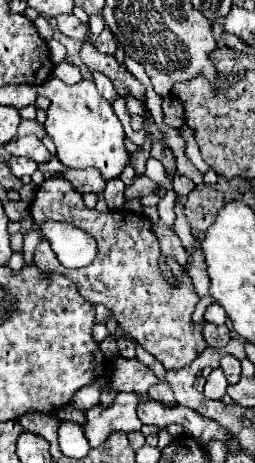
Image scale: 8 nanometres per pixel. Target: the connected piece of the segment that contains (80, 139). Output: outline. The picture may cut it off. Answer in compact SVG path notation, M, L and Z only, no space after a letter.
M51 74L37 86L37 94L51 100L47 108L45 132L57 146L57 158L69 168L95 166L101 170L105 180L117 178L129 160L125 150L125 132L113 112L113 106L97 92L95 84L91 80L81 80L67 86L63 80Z

